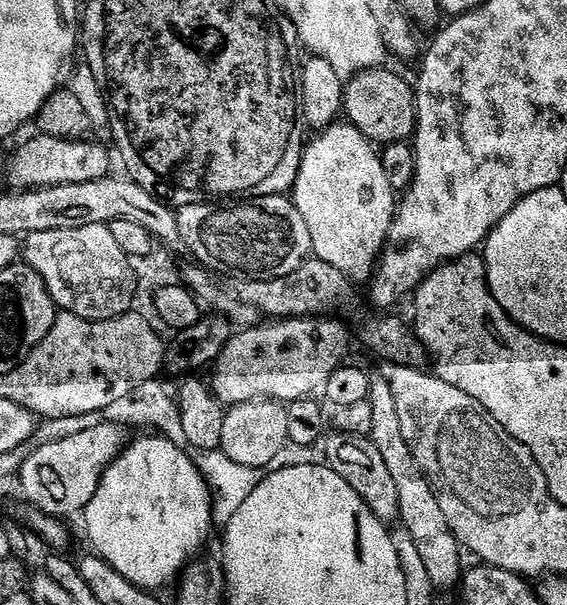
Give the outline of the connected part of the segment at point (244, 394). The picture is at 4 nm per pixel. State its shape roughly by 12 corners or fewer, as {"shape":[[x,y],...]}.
{"shape":[[337,319],[238,332],[212,366],[222,406],[324,390],[349,345]]}

